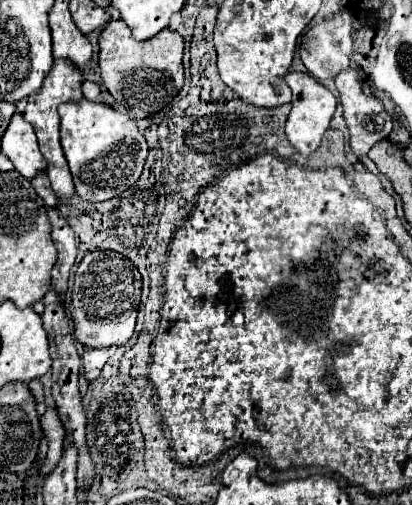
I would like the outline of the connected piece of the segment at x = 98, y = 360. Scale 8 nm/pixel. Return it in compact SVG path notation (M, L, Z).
M86 349L82 359L84 359L84 371L86 371L84 375L86 375L86 379L94 381L100 375L102 367L106 365L108 349Z

